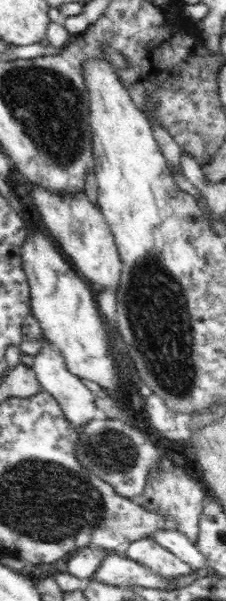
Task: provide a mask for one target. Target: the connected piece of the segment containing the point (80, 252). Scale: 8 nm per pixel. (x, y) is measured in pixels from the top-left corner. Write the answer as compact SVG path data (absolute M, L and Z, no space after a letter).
M38 184L32 186L32 196L34 196L34 206L40 212L46 230L53 240L60 244L62 252L75 267L74 270L78 270L86 280L91 281L96 288L99 288L98 291L102 291L102 294L104 292L116 294L122 262L114 242L114 235L99 206L94 206L85 192L57 194Z

